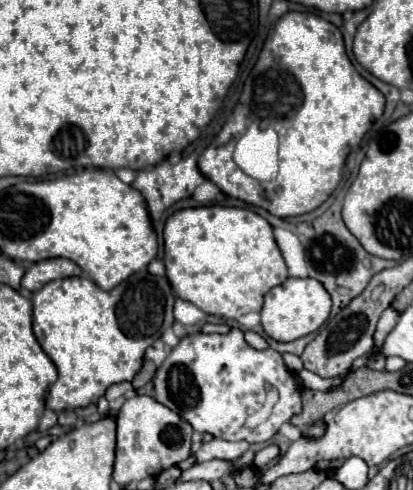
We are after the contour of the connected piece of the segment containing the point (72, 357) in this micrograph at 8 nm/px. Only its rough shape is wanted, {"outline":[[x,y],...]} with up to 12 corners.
{"outline":[[146,271],[104,291],[66,277],[34,293],[58,367],[46,407],[88,407],[132,381],[174,323]]}

